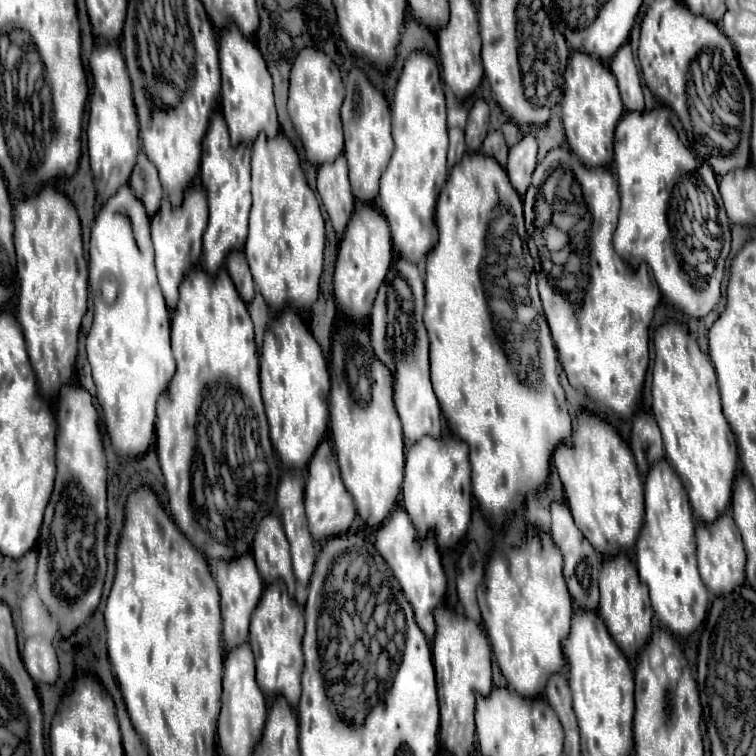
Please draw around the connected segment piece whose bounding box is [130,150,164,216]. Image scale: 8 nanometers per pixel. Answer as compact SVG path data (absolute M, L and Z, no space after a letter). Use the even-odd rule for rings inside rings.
M140 150L140 154L138 154L136 166L132 170L130 186L136 192L136 196L144 202L148 214L152 216L160 206L164 190L160 186L160 176L156 174L156 166L152 166L152 162L148 162L148 156L144 154L144 150Z

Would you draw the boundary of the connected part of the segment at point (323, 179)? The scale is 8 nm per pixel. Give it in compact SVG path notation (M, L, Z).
M340 154L336 162L328 162L318 168L316 188L334 224L334 230L338 232L338 236L342 236L354 212L354 198L352 198L352 190L348 182L348 162L344 162L344 154Z

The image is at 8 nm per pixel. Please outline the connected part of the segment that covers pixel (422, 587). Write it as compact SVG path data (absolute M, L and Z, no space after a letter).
M398 504L392 510L392 514L388 516L388 520L376 528L374 546L384 556L384 560L390 564L394 576L398 578L398 582L404 590L404 596L408 598L408 602L414 608L418 626L422 628L422 632L428 638L432 638L434 630L436 630L434 608L438 604L442 604L444 592L446 592L446 576L442 570L436 538L432 538L432 534L426 534L424 538L420 538L420 534L416 534L416 528L412 526L412 520L408 518L406 510Z

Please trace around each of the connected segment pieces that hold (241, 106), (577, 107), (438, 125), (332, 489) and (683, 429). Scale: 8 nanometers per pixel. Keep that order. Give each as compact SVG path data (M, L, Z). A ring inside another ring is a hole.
M228 26L228 30L220 32L220 70L222 70L222 114L226 118L232 144L254 142L260 132L266 132L274 138L280 132L276 108L274 108L274 92L272 92L272 76L266 68L264 56L258 46L240 34L236 26Z
M572 52L564 72L564 84L562 124L570 148L588 168L610 166L614 154L614 128L624 114L624 104L620 102L616 78L612 78L612 72L598 58L582 52Z
M414 50L406 58L398 76L392 98L392 138L394 150L380 180L376 204L388 218L394 250L418 264L436 244L438 236L434 226L434 208L436 198L448 178L446 98L438 64L424 50Z
M324 440L318 448L316 454L312 454L312 462L308 464L308 476L306 476L306 490L304 490L304 502L306 502L306 518L308 518L308 528L314 536L316 542L322 542L330 536L344 534L356 516L356 506L352 496L342 484L338 462L334 456L334 450L328 440Z
M674 320L654 330L654 352L652 412L662 430L666 460L680 476L694 516L714 522L730 502L738 466L736 436L720 406L716 370L698 344L690 342L690 332Z

